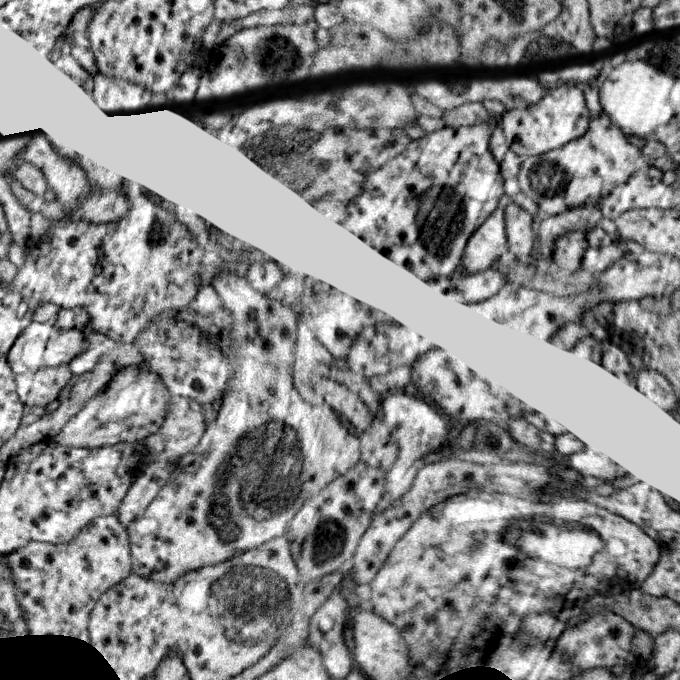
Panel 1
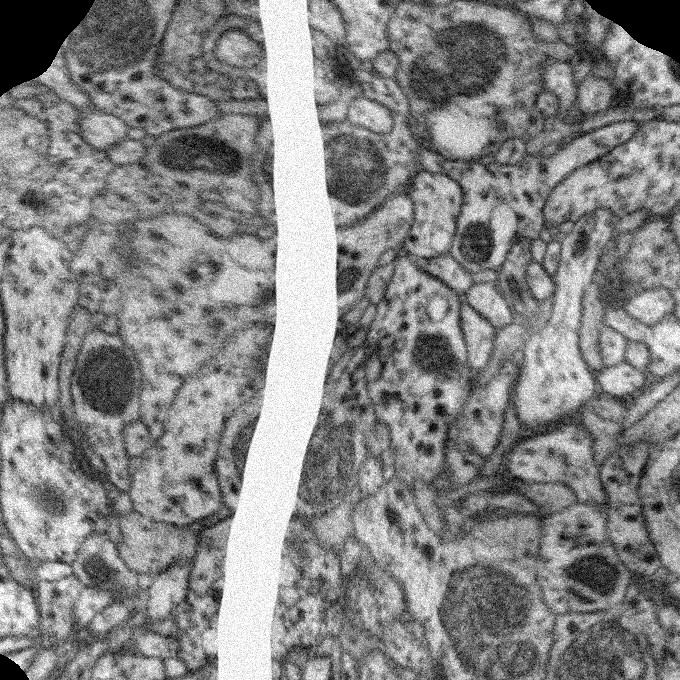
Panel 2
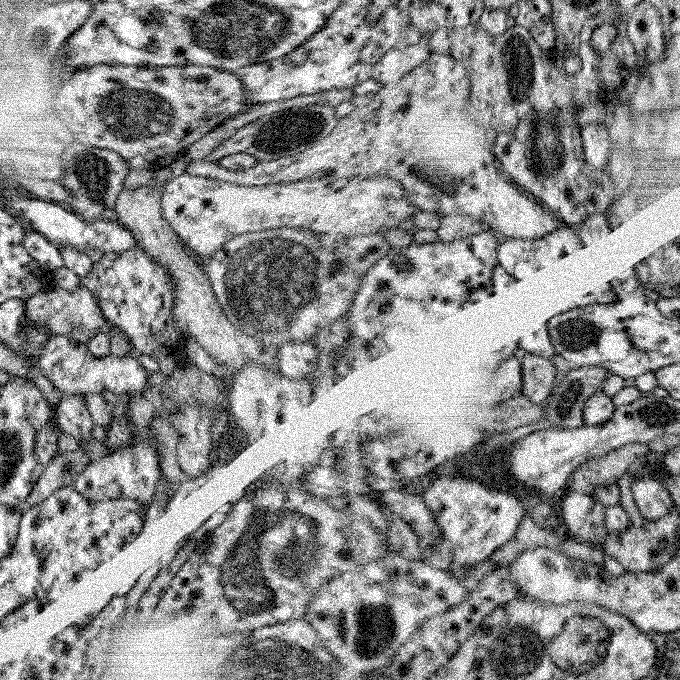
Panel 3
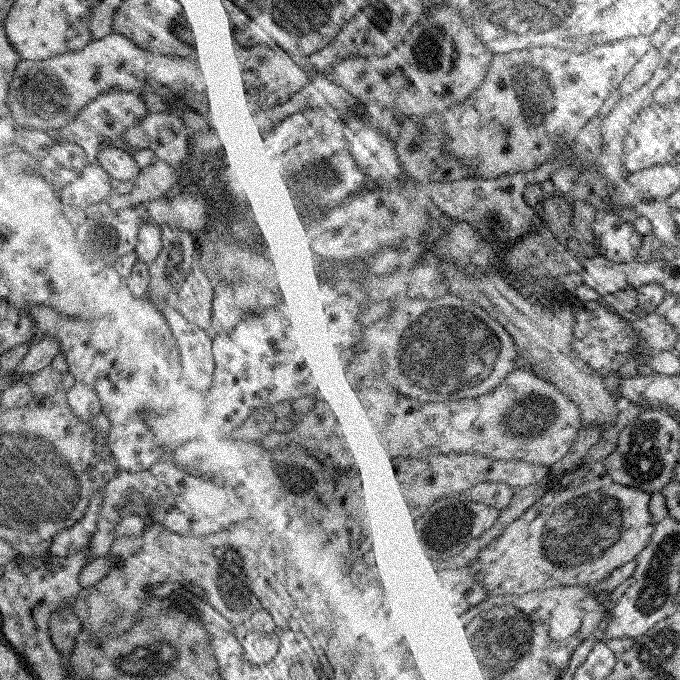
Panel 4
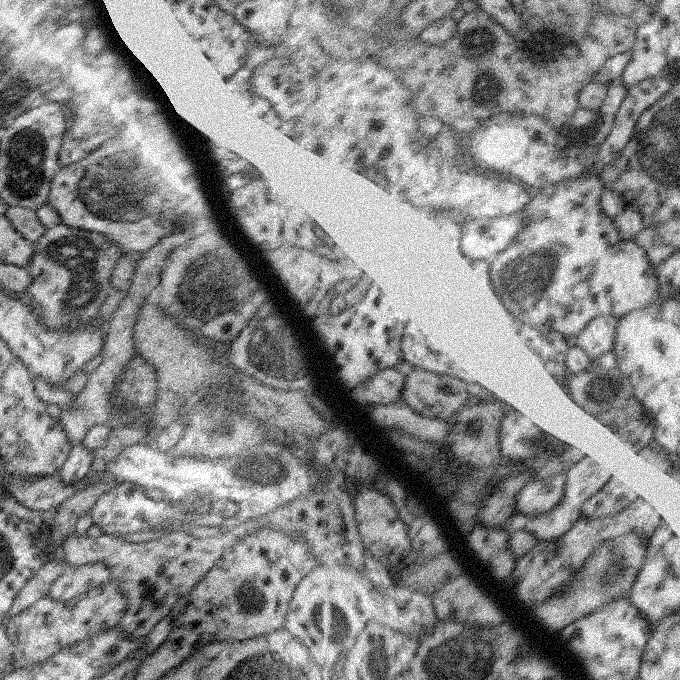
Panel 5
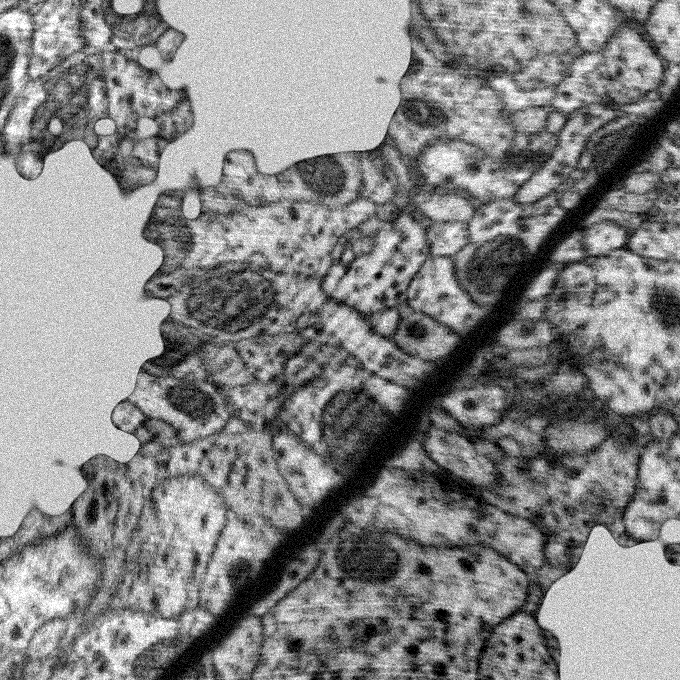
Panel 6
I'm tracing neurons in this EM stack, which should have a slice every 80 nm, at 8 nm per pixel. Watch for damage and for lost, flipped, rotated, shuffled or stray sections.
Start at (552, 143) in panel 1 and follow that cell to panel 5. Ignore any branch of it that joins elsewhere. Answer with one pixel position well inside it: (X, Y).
(489, 238)

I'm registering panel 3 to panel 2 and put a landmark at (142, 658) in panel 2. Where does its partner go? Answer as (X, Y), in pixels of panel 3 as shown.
(50, 237)

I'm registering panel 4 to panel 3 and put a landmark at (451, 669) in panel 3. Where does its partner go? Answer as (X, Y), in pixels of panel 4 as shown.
(361, 1)

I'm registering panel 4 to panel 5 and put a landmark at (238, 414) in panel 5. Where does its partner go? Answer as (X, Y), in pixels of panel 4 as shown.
(508, 286)

